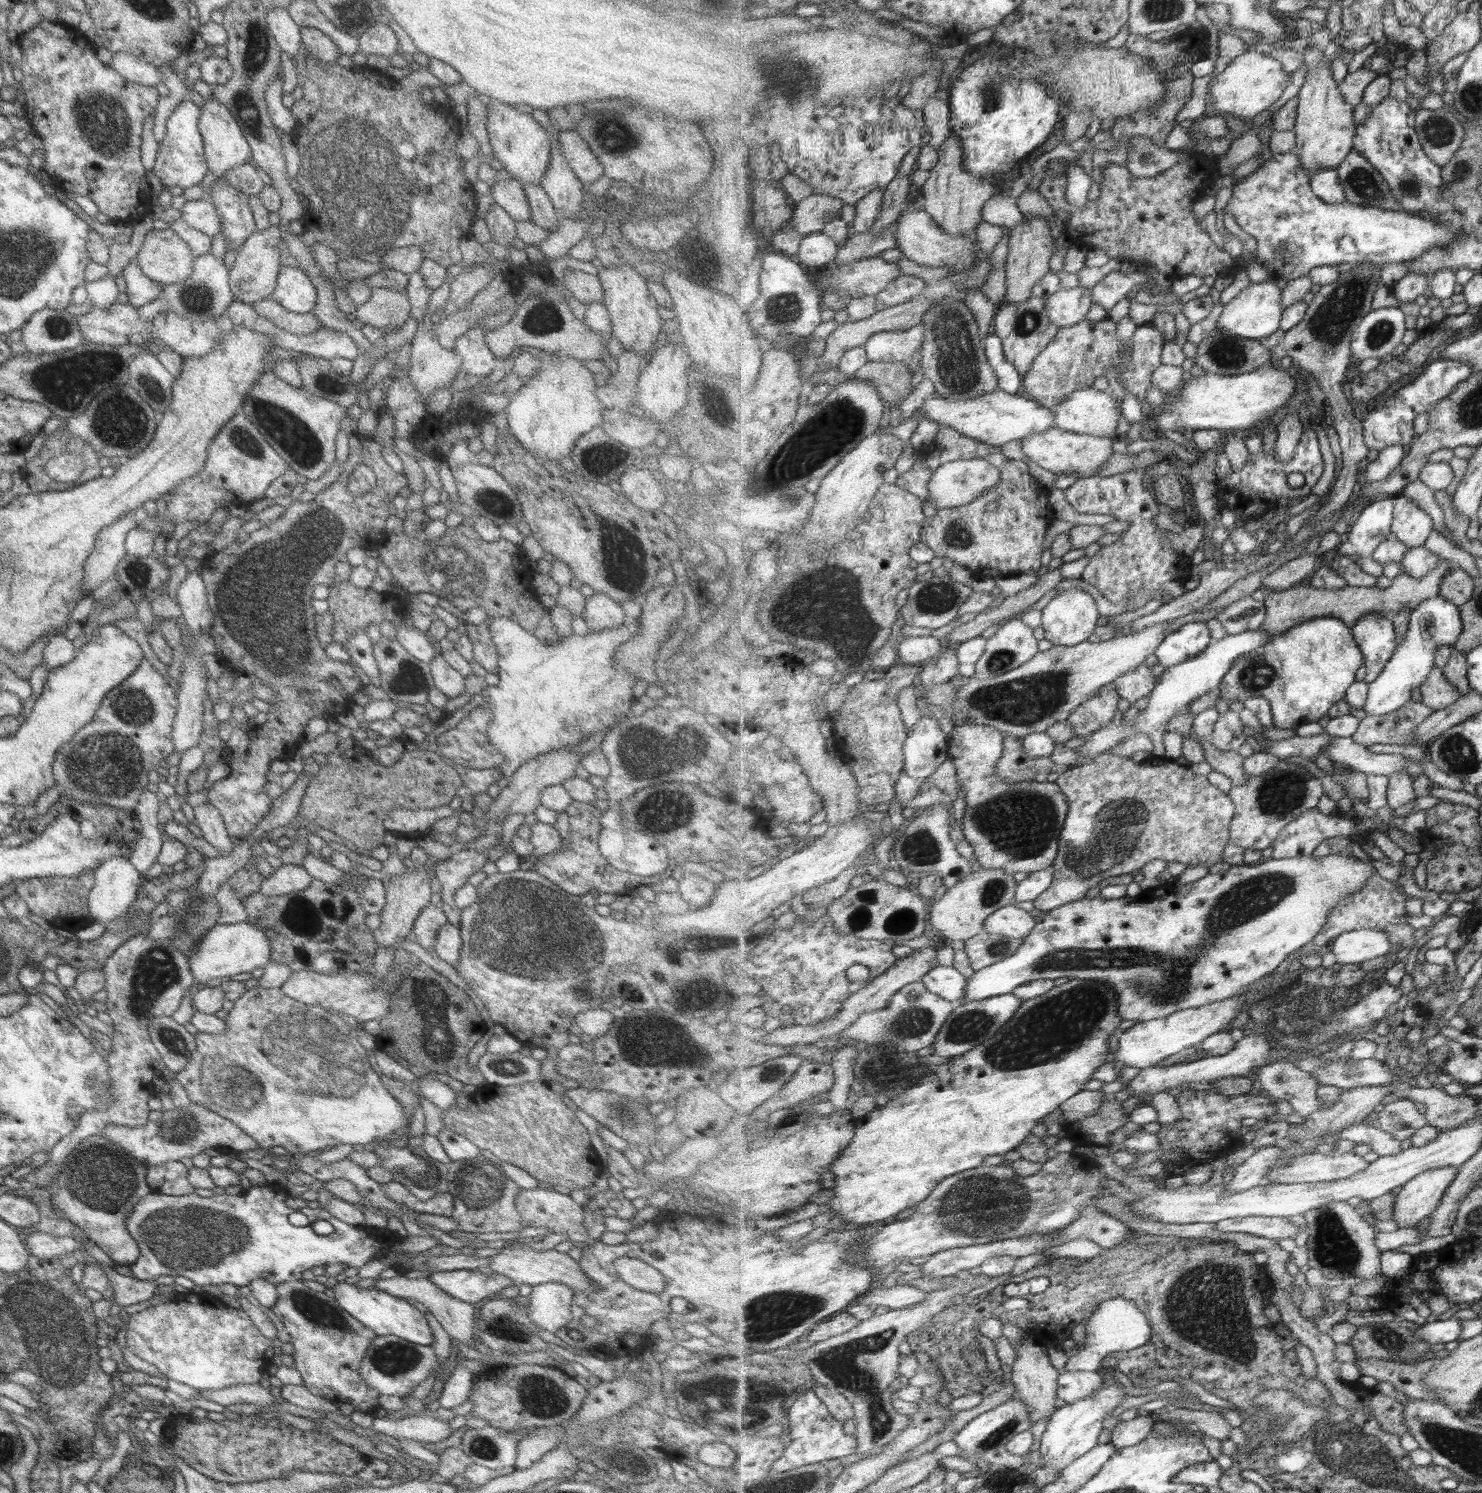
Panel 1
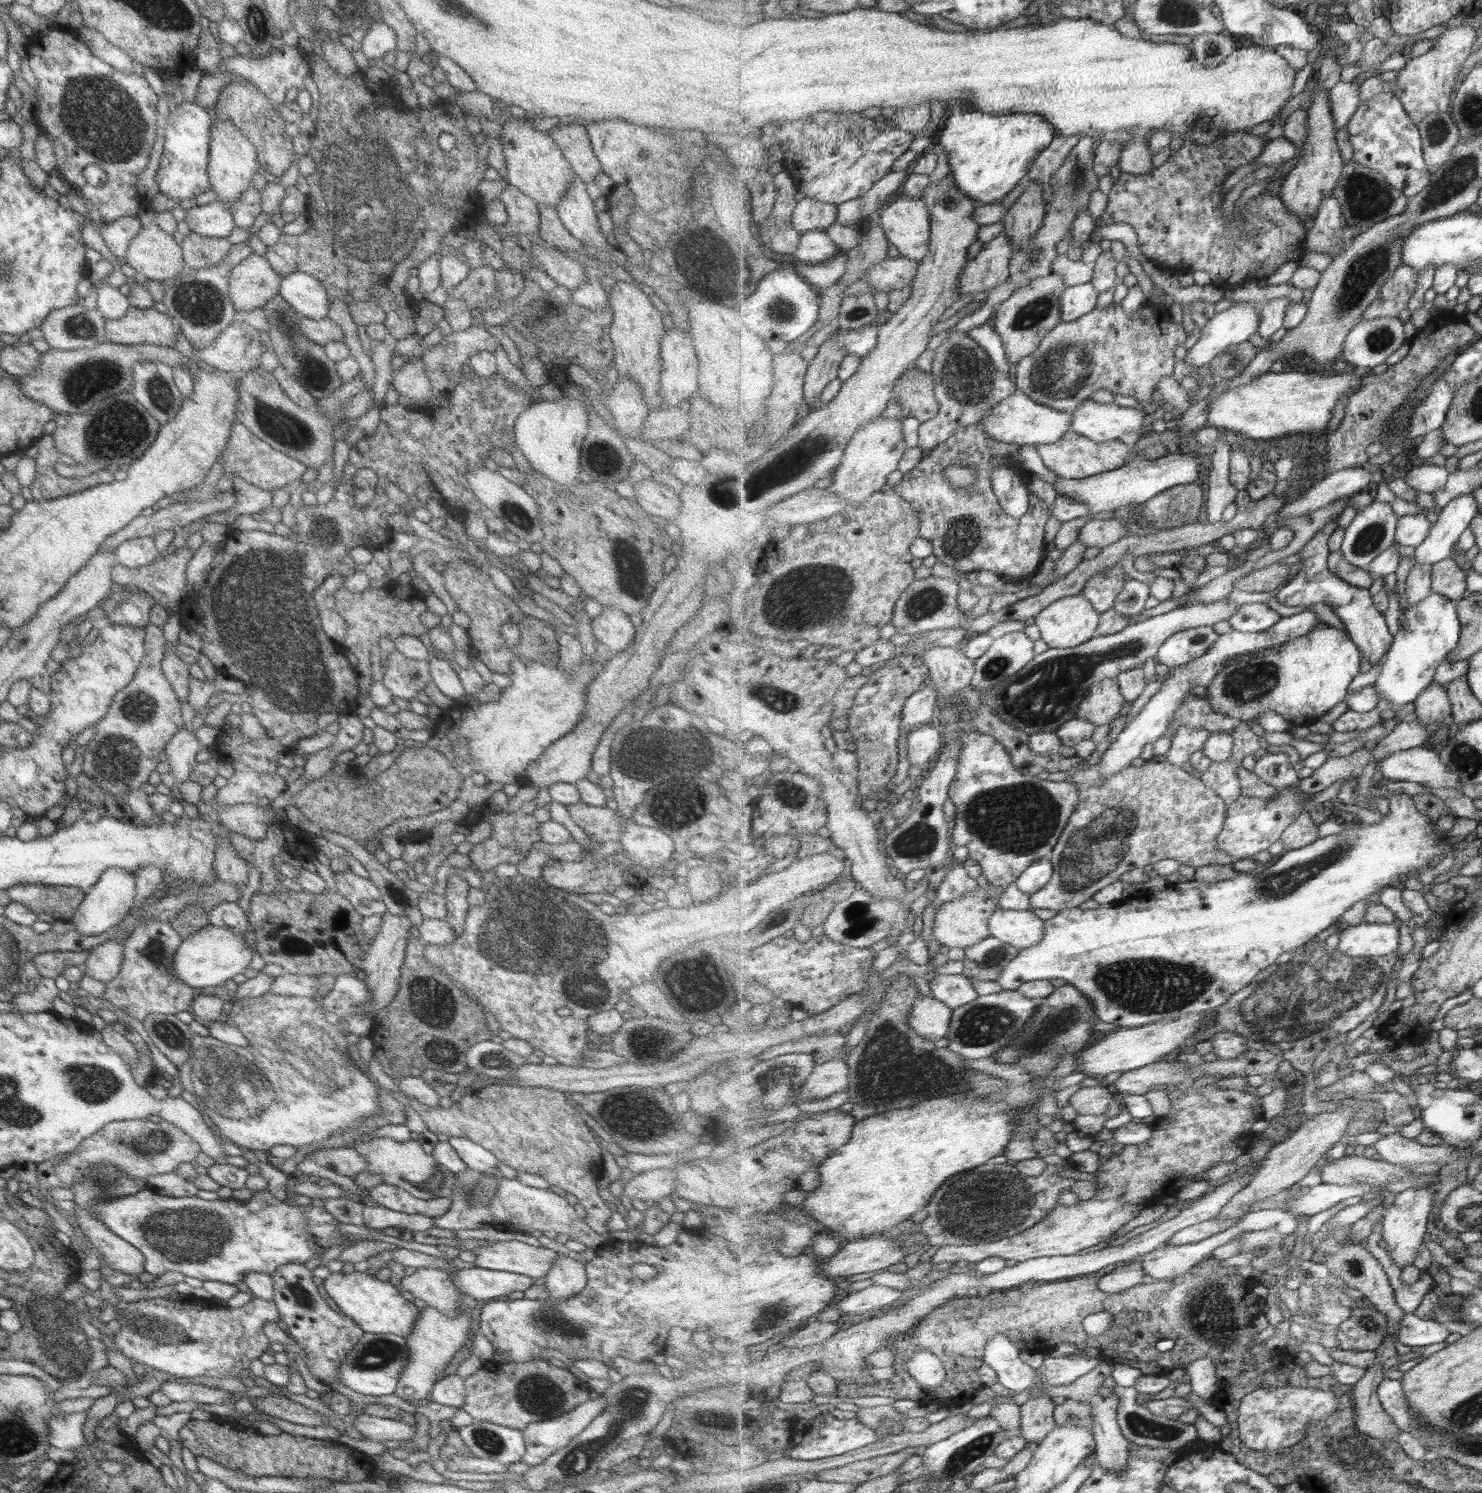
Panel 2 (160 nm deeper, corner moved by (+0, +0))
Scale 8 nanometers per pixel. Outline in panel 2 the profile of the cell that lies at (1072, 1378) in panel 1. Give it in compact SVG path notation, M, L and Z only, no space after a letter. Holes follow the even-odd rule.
M1102 1362L1089 1375L1079 1378L1067 1386L1048 1386L1045 1394L1049 1397L1065 1397L1066 1400L1079 1400L1083 1404L1089 1404L1093 1408L1094 1437L1096 1438L1096 1450L1094 1452L1097 1466L1109 1471L1109 1473L1121 1473L1127 1467L1130 1457L1131 1442L1121 1434L1121 1426L1118 1422L1118 1407L1120 1400L1117 1396L1108 1396L1103 1390L1103 1382L1111 1377L1111 1364Z

